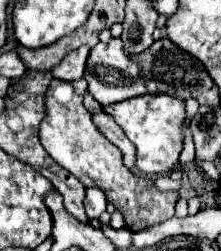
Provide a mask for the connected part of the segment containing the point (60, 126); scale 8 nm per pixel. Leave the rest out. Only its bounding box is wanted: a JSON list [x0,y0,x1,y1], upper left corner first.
[39,80,179,232]

